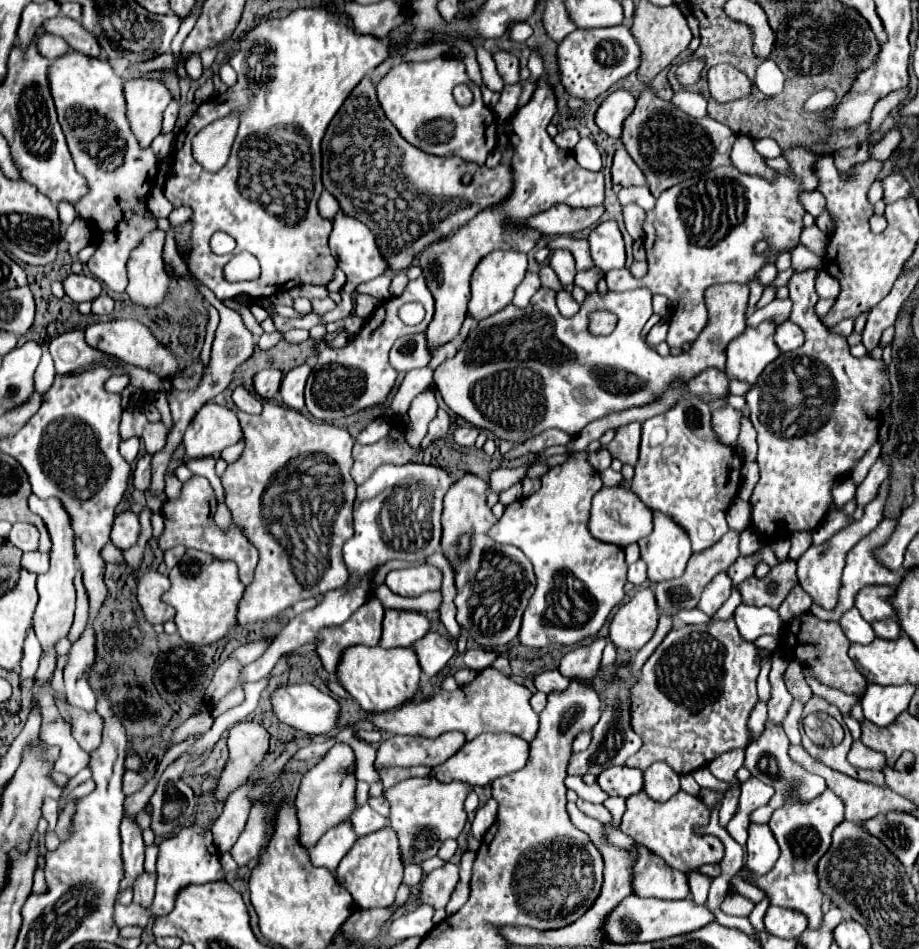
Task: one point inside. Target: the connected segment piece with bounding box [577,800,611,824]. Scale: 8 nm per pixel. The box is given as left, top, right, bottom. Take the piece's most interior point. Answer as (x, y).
(598, 811)

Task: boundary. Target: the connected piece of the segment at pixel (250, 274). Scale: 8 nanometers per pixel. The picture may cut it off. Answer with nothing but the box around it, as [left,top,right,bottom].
[223,252,260,282]

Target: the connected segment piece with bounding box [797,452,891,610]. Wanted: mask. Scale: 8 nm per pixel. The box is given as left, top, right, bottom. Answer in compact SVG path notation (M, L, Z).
M881 454L881 460L883 464L889 468L889 474L887 478L881 482L879 490L877 490L877 496L873 502L869 502L865 506L865 514L859 522L851 524L849 528L841 530L839 534L835 534L833 538L829 538L827 542L823 542L821 546L811 546L803 556L801 560L797 562L797 576L799 576L799 584L801 588L813 598L813 604L825 608L825 610L833 610L837 606L837 600L839 600L839 588L841 588L841 572L845 568L845 558L849 554L849 550L861 540L865 538L881 520L883 520L883 506L885 506L885 500L889 496L889 478L891 478L891 458L889 454Z

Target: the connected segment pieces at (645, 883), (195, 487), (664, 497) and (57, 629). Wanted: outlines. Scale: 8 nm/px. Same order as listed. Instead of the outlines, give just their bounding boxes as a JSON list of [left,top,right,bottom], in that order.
[[635,846,687,900],[159,476,259,584],[631,392,741,552],[29,494,77,680]]

